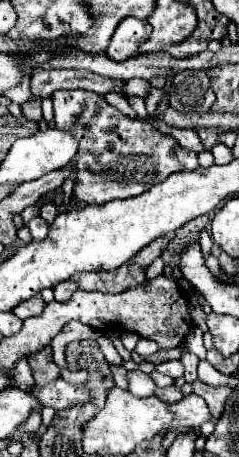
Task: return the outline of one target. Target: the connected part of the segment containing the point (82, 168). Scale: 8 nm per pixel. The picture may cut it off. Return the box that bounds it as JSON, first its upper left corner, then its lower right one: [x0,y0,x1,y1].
[51,89,199,205]

